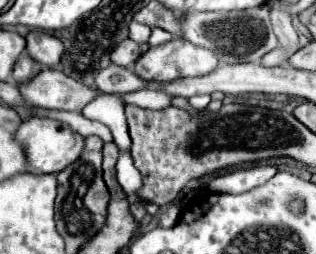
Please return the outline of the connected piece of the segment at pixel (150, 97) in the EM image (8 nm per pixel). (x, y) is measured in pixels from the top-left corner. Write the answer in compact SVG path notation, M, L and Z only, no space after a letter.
M134 91L120 95L124 105L136 105L142 109L164 109L170 105L172 97L164 97L164 93L148 93L148 91Z

